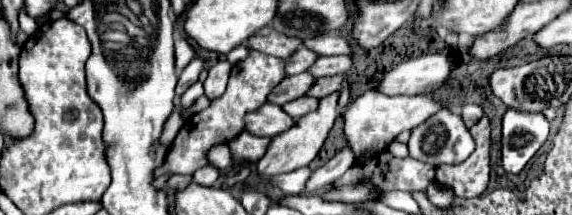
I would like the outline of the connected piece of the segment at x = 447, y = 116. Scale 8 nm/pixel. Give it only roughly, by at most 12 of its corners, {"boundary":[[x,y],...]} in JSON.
{"boundary":[[438,111],[410,133],[410,157],[462,163],[474,151],[462,115]]}

